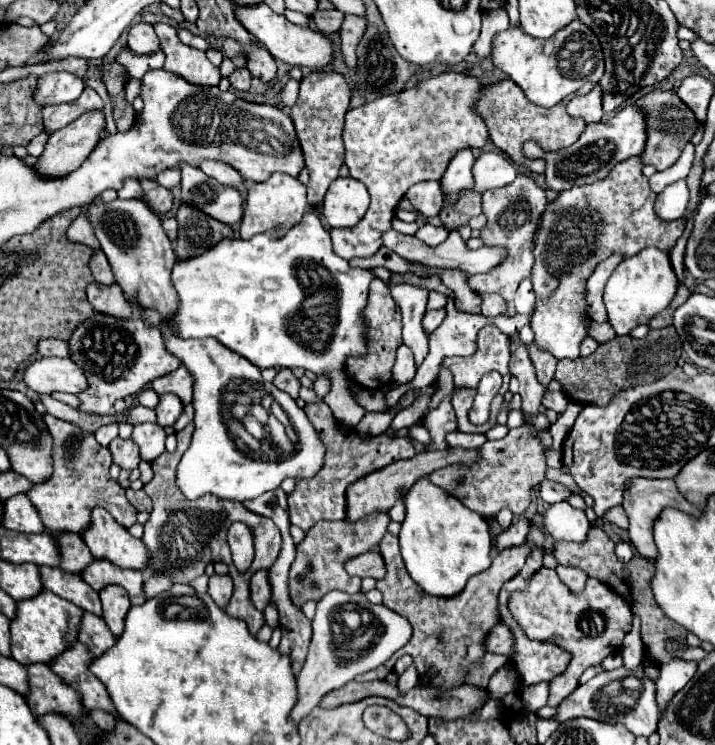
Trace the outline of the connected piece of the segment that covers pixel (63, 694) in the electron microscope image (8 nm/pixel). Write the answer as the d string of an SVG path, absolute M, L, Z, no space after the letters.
M27 664L25 670L29 674L29 694L25 700L33 714L57 712L69 718L81 718L85 714L79 694L63 684L45 664Z

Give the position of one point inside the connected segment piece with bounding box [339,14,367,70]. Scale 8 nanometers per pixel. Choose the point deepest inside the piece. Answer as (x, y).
(353, 27)

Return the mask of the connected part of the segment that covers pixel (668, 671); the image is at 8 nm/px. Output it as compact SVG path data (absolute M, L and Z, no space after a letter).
M671 660L661 666L661 674L657 680L657 704L665 708L665 704L673 698L677 690L681 690L689 678L695 674L697 662L695 660Z

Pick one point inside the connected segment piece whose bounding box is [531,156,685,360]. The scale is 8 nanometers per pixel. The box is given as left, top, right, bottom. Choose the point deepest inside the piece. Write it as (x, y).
(580, 228)

